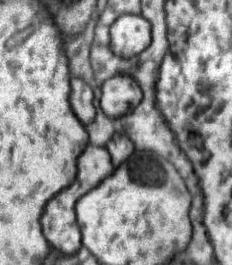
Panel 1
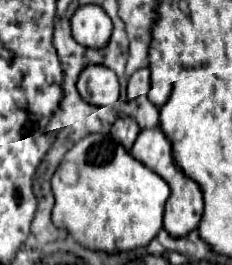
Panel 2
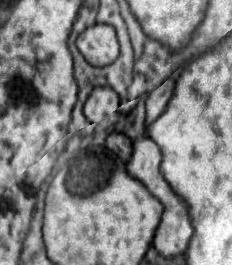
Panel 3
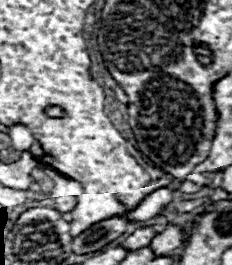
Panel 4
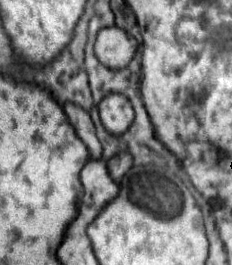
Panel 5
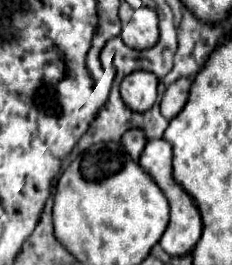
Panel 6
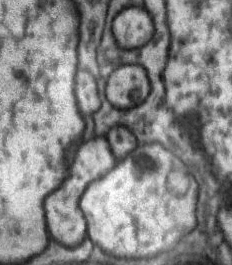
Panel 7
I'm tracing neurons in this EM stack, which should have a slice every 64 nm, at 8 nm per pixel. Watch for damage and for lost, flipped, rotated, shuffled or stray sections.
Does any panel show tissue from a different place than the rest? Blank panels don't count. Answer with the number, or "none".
4

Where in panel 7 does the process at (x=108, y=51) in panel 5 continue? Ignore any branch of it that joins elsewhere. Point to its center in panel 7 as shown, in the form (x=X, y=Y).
(x=133, y=26)

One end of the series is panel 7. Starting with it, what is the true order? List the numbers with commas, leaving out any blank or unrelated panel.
7, 2, 1, 6, 3, 5

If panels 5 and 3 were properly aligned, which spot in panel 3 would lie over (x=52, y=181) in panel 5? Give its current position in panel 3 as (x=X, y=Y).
(x=190, y=159)

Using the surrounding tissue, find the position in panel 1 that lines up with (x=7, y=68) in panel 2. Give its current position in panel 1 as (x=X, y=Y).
(x=213, y=74)

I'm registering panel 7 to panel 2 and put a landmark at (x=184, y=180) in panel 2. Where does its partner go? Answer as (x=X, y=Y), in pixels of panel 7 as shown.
(x=64, y=194)

